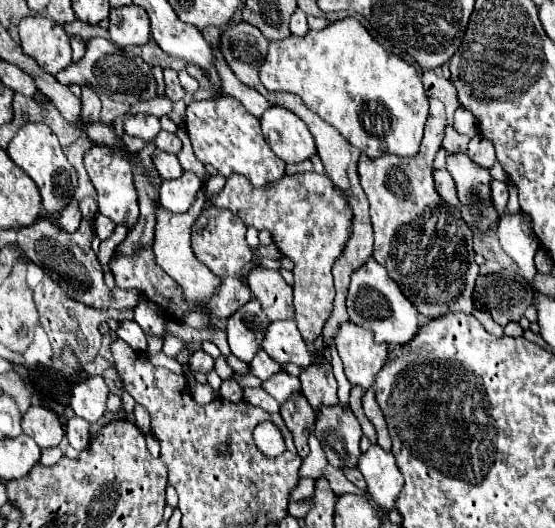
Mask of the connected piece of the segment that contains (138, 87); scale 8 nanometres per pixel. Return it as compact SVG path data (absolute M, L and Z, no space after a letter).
M104 37L90 39L86 45L86 55L78 63L72 63L68 69L56 73L56 79L62 85L90 83L94 87L94 91L108 95L114 101L124 101L130 105L134 105L142 99L156 97L156 81L154 81L150 65L140 55L136 55L132 49L120 47Z

